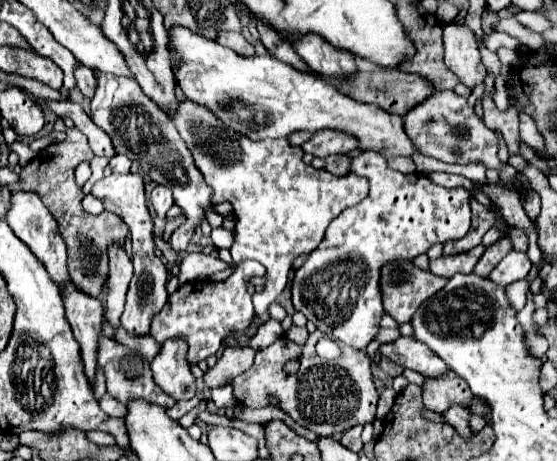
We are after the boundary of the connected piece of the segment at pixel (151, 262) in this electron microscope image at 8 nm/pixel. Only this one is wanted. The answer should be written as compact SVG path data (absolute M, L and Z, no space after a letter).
M110 173L110 175L106 175L106 177L102 177L100 181L94 183L92 195L98 197L104 203L106 211L116 213L130 227L132 253L134 253L132 255L134 277L130 281L130 289L128 289L128 297L126 297L126 307L124 307L120 323L130 333L144 335L144 333L148 333L152 317L156 313L160 313L160 309L166 305L166 299L168 299L168 293L166 293L166 275L168 273L166 273L166 265L154 255L154 249L156 249L156 243L154 243L154 223L152 223L152 217L148 213L148 207L146 207L144 181L142 181L140 175L134 175L134 173L126 173L126 175Z

